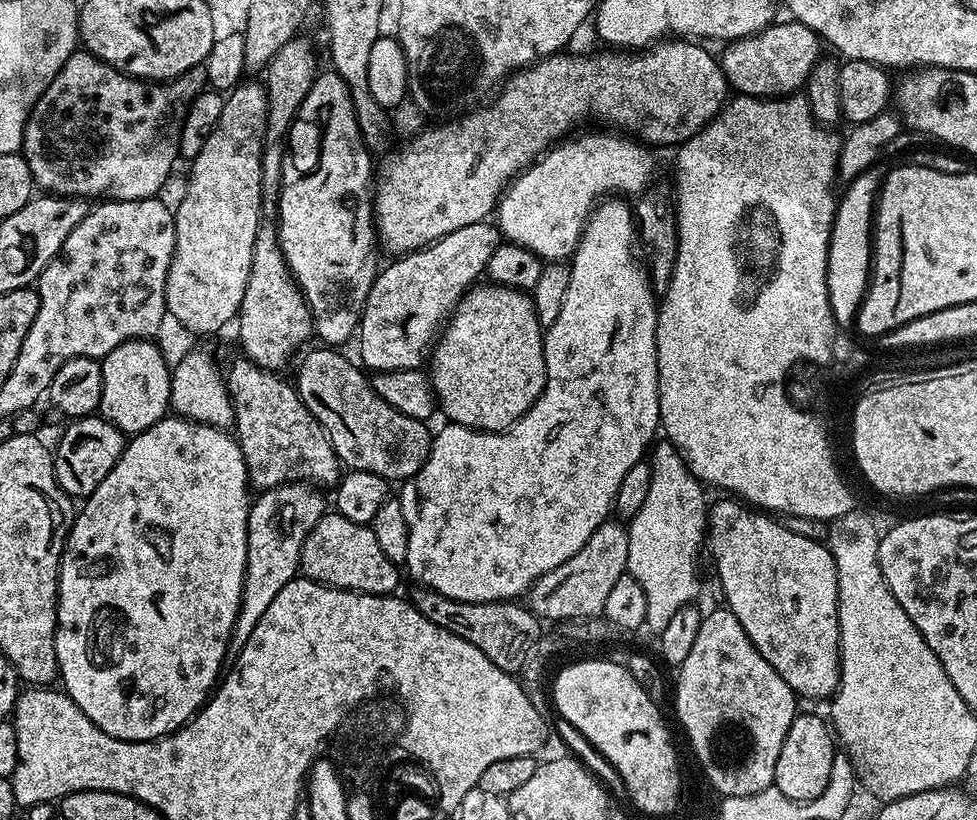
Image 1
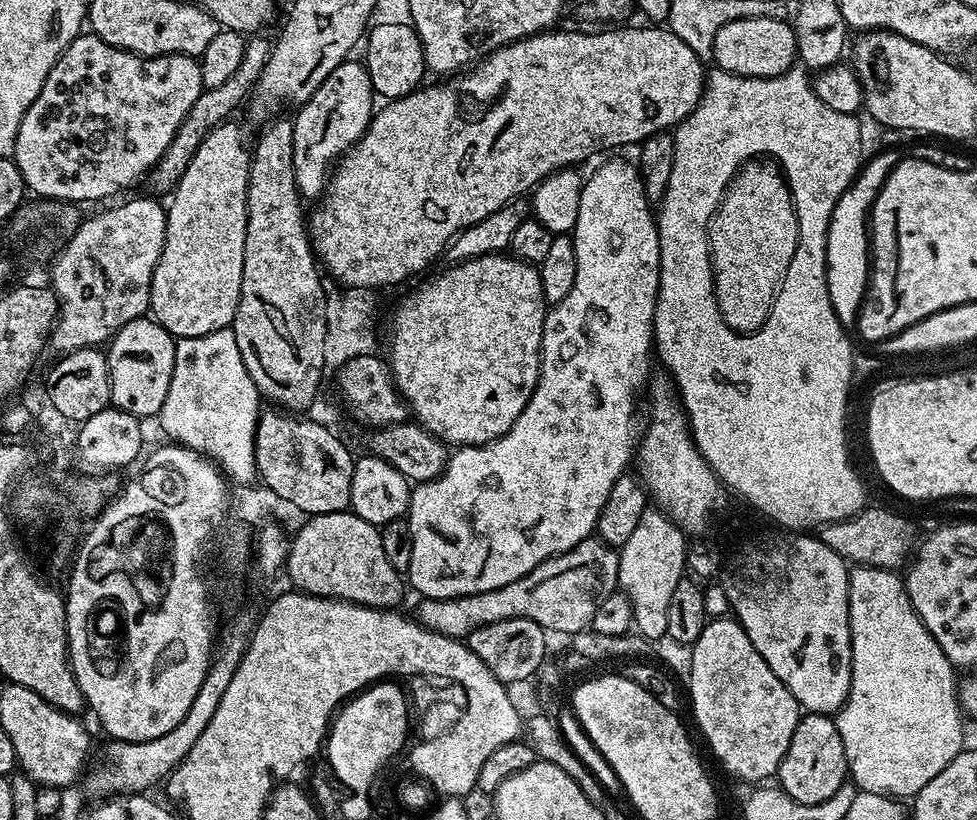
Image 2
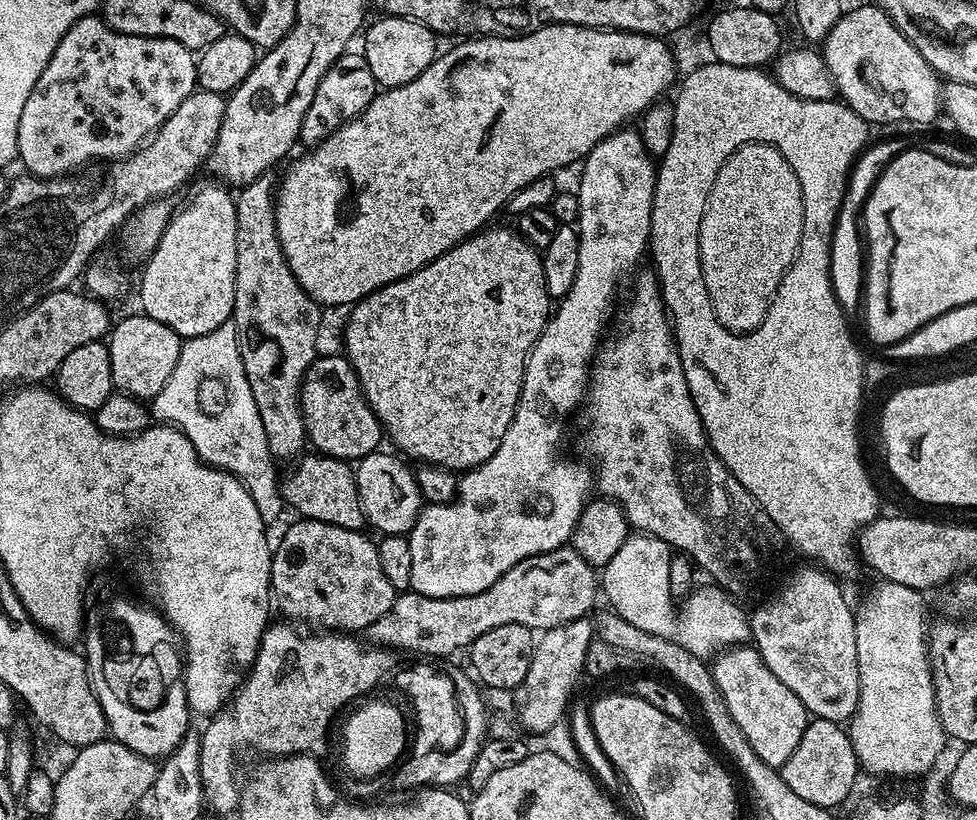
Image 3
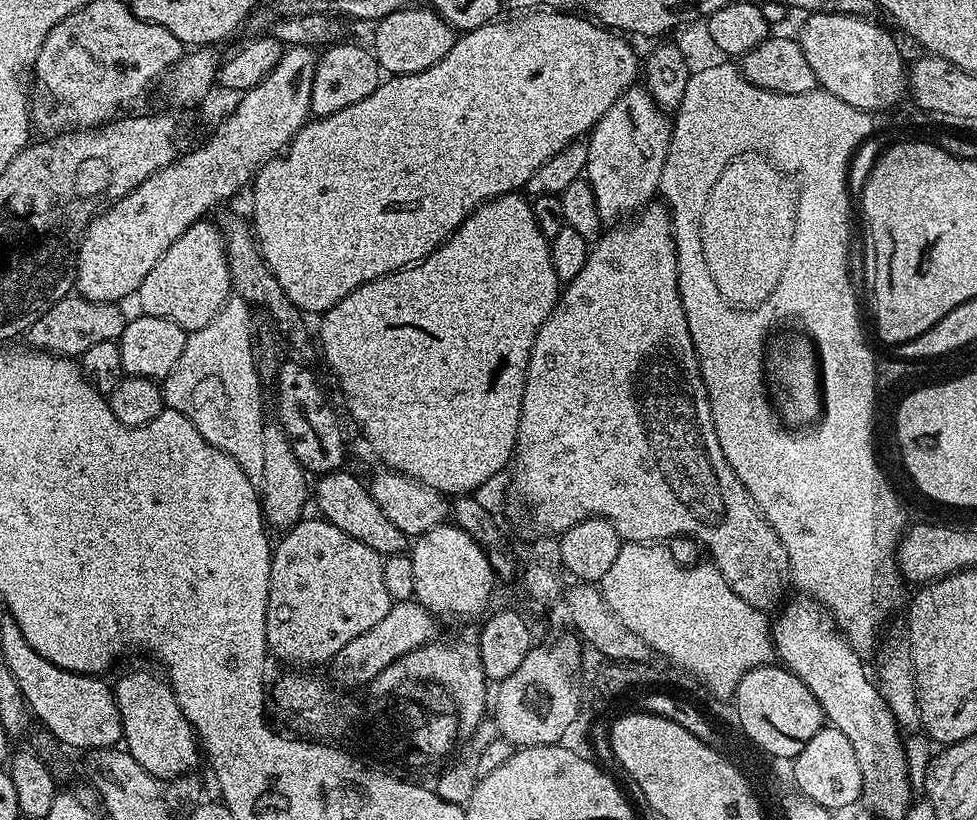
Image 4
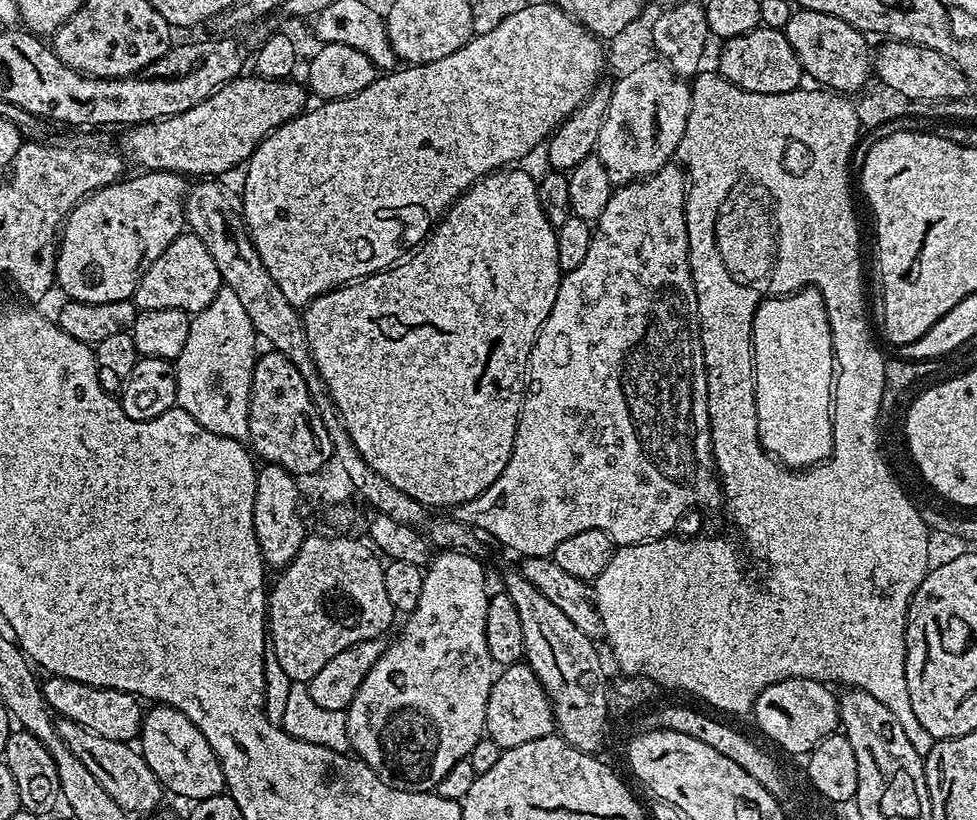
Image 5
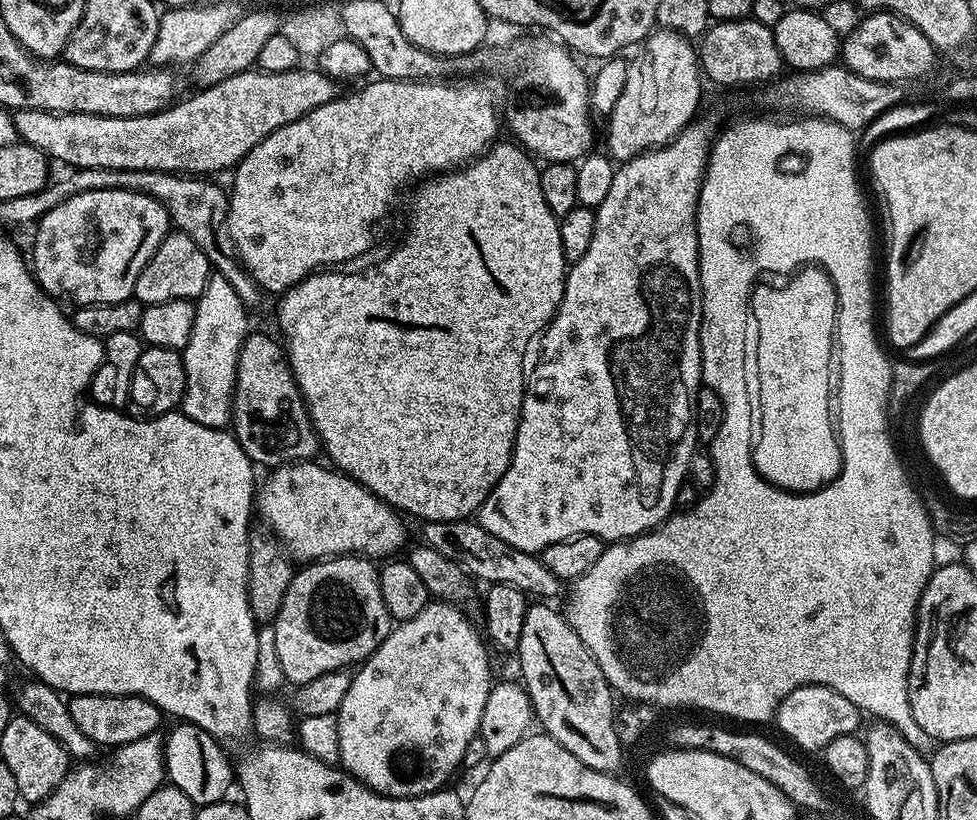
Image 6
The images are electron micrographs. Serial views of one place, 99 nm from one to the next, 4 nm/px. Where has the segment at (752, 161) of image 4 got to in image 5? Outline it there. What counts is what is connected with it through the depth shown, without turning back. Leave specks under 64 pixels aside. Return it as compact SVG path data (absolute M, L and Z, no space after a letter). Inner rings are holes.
M738 196L720 209L720 216L716 220L716 245L730 275L741 282L753 282L752 280L760 280L763 276L765 279L772 270L772 262L776 255L774 216L758 201Z

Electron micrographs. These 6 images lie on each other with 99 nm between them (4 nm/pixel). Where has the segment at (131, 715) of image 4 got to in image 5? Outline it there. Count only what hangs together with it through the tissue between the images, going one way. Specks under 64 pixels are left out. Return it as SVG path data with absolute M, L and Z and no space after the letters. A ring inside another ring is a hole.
M152 706L145 711L138 751L146 766L154 770L161 789L168 791L169 788L174 795L185 796L188 802L199 802L225 791L222 766L214 750L210 750L210 742L206 742L202 730L198 730L198 726L176 708Z

